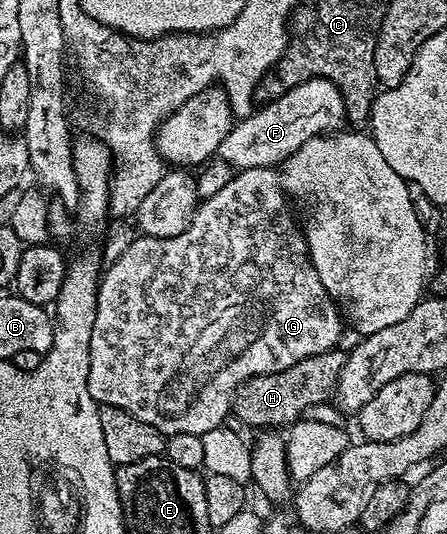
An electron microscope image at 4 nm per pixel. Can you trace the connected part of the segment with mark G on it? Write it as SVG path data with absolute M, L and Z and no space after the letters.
M259 167L236 171L233 176L229 183L222 184L204 204L201 202L195 208L192 223L184 232L165 239L135 238L116 261L107 264L99 282L94 334L90 336L88 374L90 397L94 397L98 405L126 409L126 413L138 417L138 421L146 421L146 425L158 429L165 437L178 433L194 433L202 436L210 432L210 429L225 426L224 418L229 418L232 399L244 383L260 374L278 373L279 370L290 369L290 365L298 365L298 361L306 357L331 351L339 344L336 342L340 339L342 316L334 300L326 293L314 269L312 258L308 255L308 242L304 239L301 224L290 206L290 200L280 186L279 174L271 167Z

